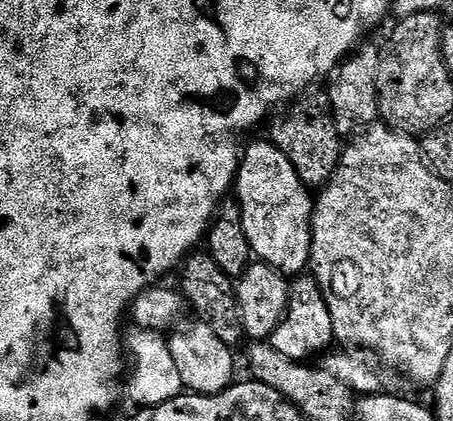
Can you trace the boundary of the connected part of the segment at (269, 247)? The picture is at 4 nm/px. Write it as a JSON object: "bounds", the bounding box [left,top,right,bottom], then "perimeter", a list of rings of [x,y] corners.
{"bounds":[234,141,313,277],"perimeter":[[[270,141],[251,143],[242,148],[239,172],[235,174],[234,198],[241,209],[245,237],[249,237],[251,254],[258,262],[267,263],[275,271],[288,277],[298,277],[308,270],[311,261],[311,209],[313,195],[297,177],[297,169],[289,165],[289,157]]]}

